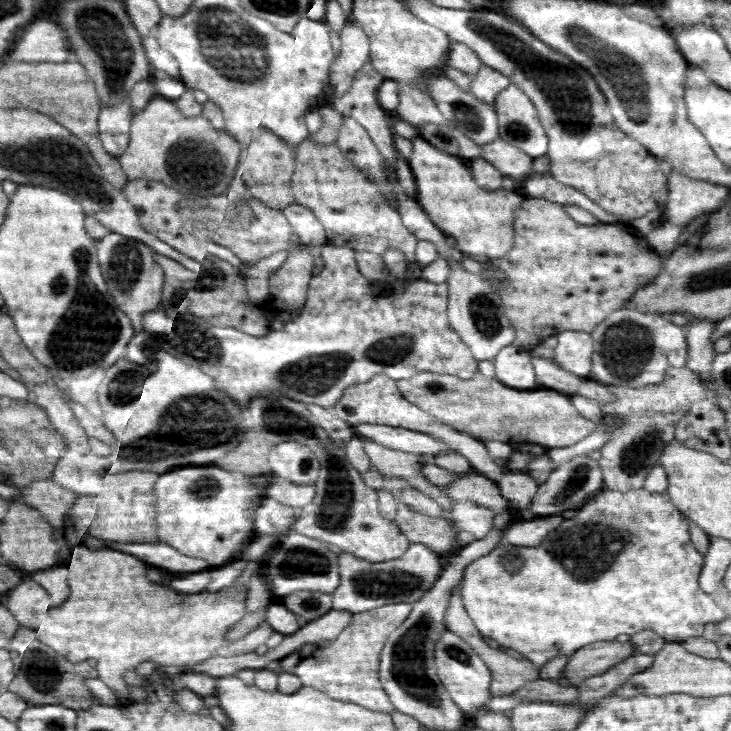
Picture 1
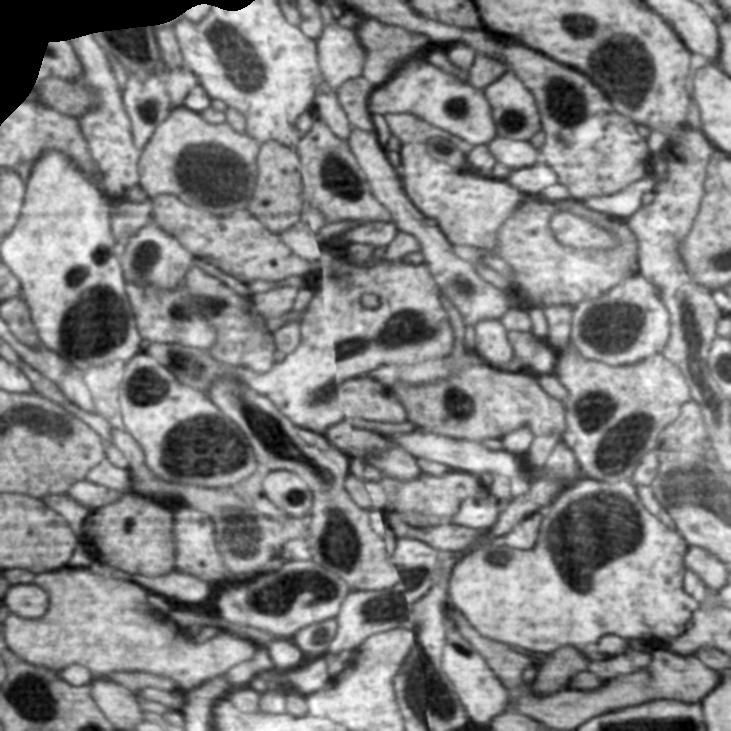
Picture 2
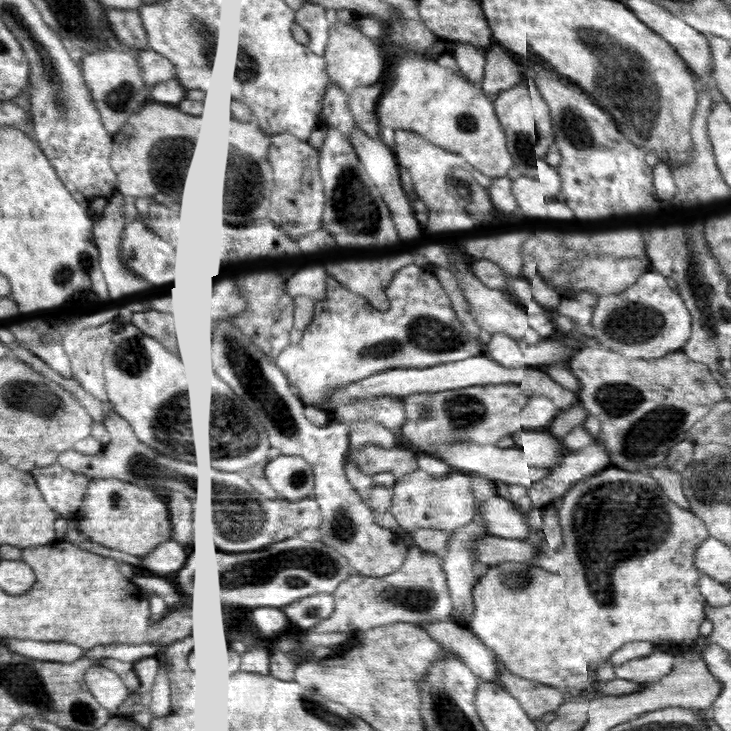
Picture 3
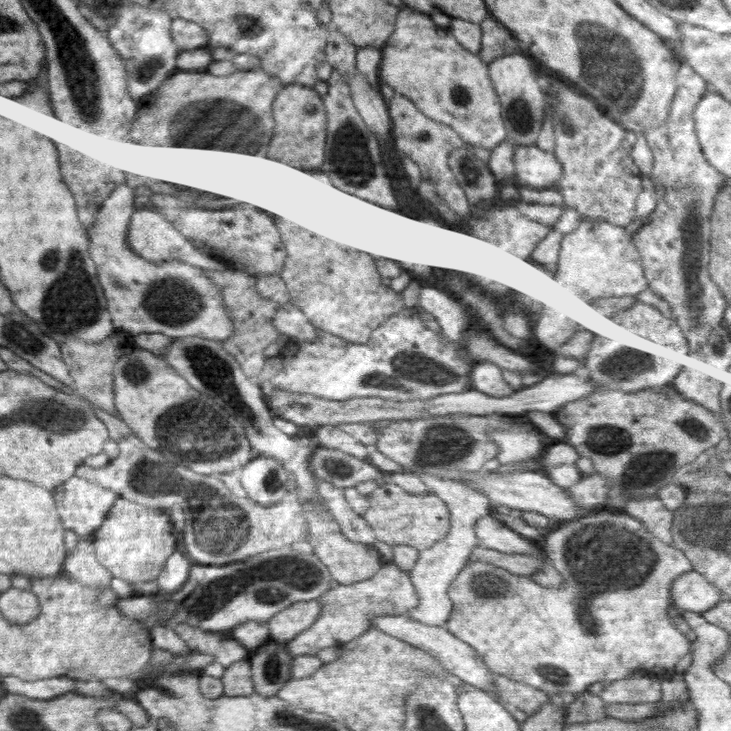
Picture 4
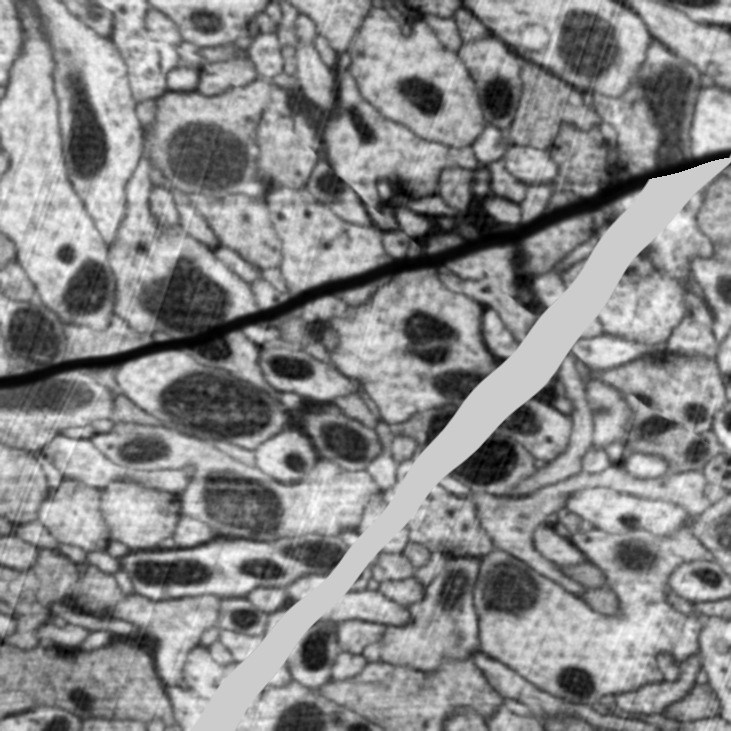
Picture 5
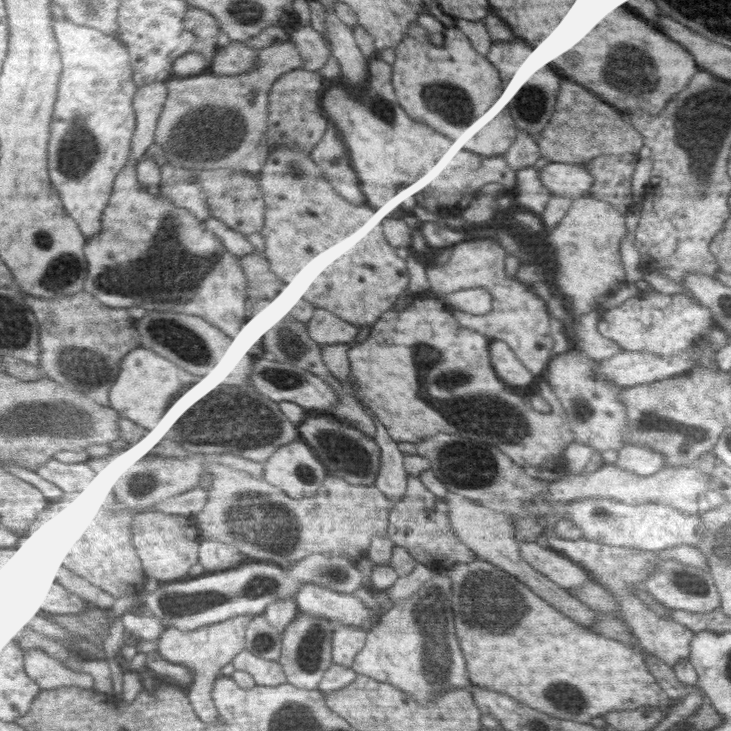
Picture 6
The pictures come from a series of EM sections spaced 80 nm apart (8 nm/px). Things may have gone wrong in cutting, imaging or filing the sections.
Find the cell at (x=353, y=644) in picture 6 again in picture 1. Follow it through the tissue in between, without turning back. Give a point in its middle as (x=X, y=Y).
(x=365, y=586)

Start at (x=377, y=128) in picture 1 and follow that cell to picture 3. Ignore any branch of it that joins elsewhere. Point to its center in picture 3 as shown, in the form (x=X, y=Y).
(x=364, y=102)

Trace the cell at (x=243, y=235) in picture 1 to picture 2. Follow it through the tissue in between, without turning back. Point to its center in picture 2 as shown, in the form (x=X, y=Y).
(x=239, y=244)

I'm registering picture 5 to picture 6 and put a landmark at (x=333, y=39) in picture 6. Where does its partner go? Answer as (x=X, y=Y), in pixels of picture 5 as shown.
(x=290, y=42)

